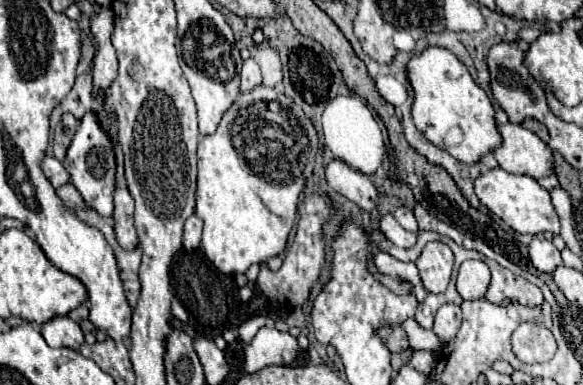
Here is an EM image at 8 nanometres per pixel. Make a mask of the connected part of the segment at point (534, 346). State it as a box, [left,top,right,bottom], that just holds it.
[513,323,557,362]

